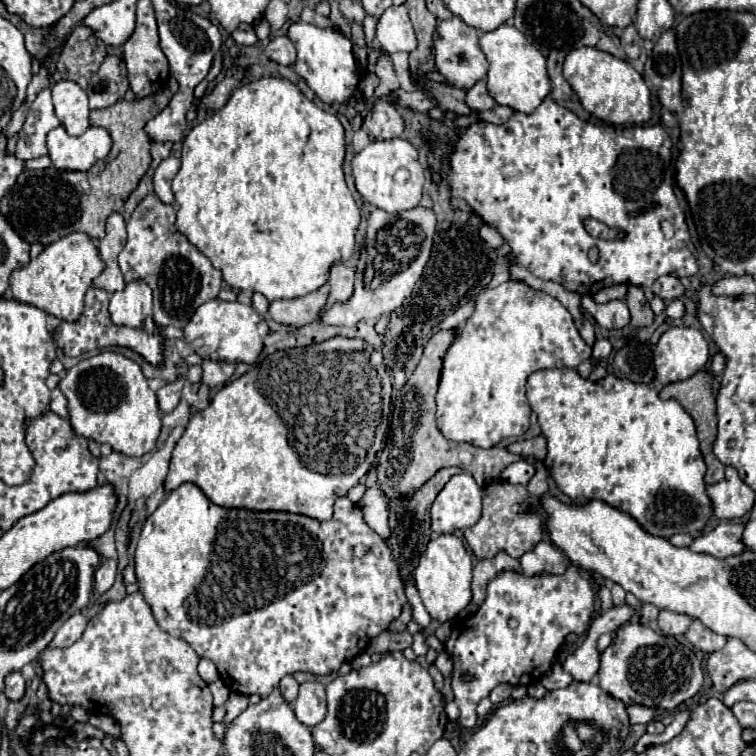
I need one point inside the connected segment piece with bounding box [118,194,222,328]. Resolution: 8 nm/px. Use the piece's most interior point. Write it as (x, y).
(181, 278)

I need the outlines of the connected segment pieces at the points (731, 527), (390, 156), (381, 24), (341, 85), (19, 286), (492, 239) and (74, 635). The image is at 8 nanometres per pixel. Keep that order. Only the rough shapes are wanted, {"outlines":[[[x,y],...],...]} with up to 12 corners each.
{"outlines":[[[720,522],[688,546],[716,558],[742,554],[744,524]],[[402,138],[354,156],[362,198],[390,214],[416,208],[426,180]],[[406,6],[378,18],[376,36],[390,54],[412,52],[416,36]],[[296,22],[294,70],[330,106],[358,86],[352,42],[338,26]],[[84,232],[10,276],[14,298],[60,320],[82,314],[104,270]],[[488,224],[480,228],[480,236],[490,248],[504,244],[500,232]],[[82,612],[60,626],[50,646],[74,644],[84,634],[88,618]]]}

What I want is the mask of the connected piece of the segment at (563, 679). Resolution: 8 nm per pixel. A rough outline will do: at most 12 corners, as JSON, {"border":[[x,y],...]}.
{"border":[[556,662],[542,676],[546,690],[566,688],[572,676]]}

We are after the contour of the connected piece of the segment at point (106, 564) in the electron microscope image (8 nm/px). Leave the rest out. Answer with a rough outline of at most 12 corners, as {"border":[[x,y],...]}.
{"border":[[104,560],[96,570],[96,592],[104,594],[116,576],[116,560]]}

